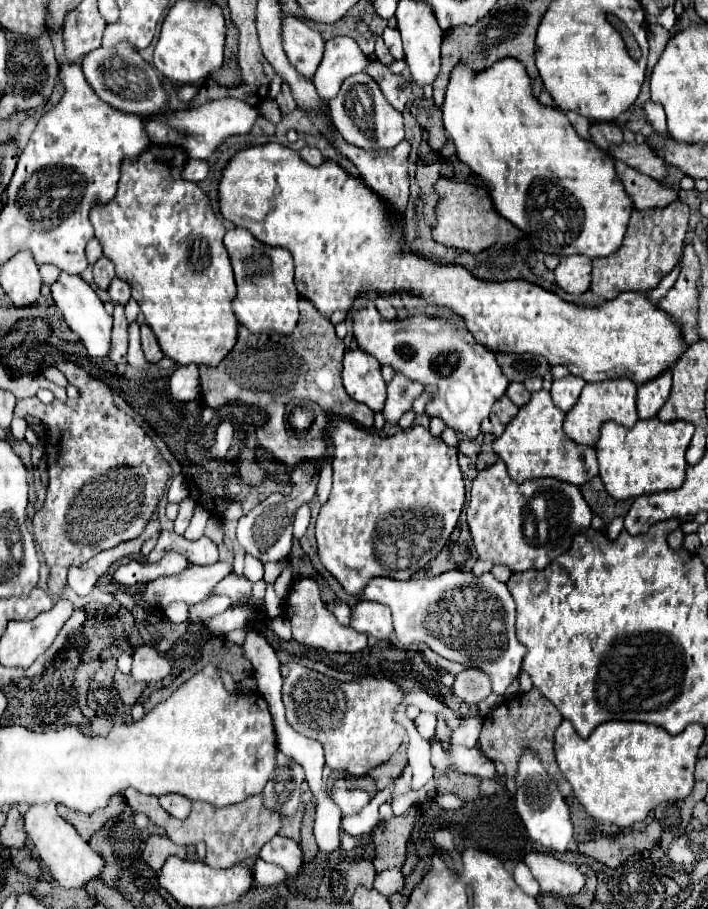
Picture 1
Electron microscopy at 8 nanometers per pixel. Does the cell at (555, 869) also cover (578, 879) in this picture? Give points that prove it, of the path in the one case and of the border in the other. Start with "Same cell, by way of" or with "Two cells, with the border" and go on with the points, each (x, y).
Same cell, by way of (567, 874)

